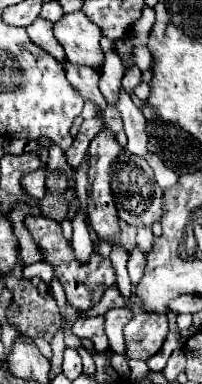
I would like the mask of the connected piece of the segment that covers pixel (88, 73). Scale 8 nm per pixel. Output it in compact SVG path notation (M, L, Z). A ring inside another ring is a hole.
M65 59L65 75L75 85L75 89L89 101L97 103L101 109L107 107L101 91L99 91L99 73L95 69L87 69L81 65L71 65L71 61Z

